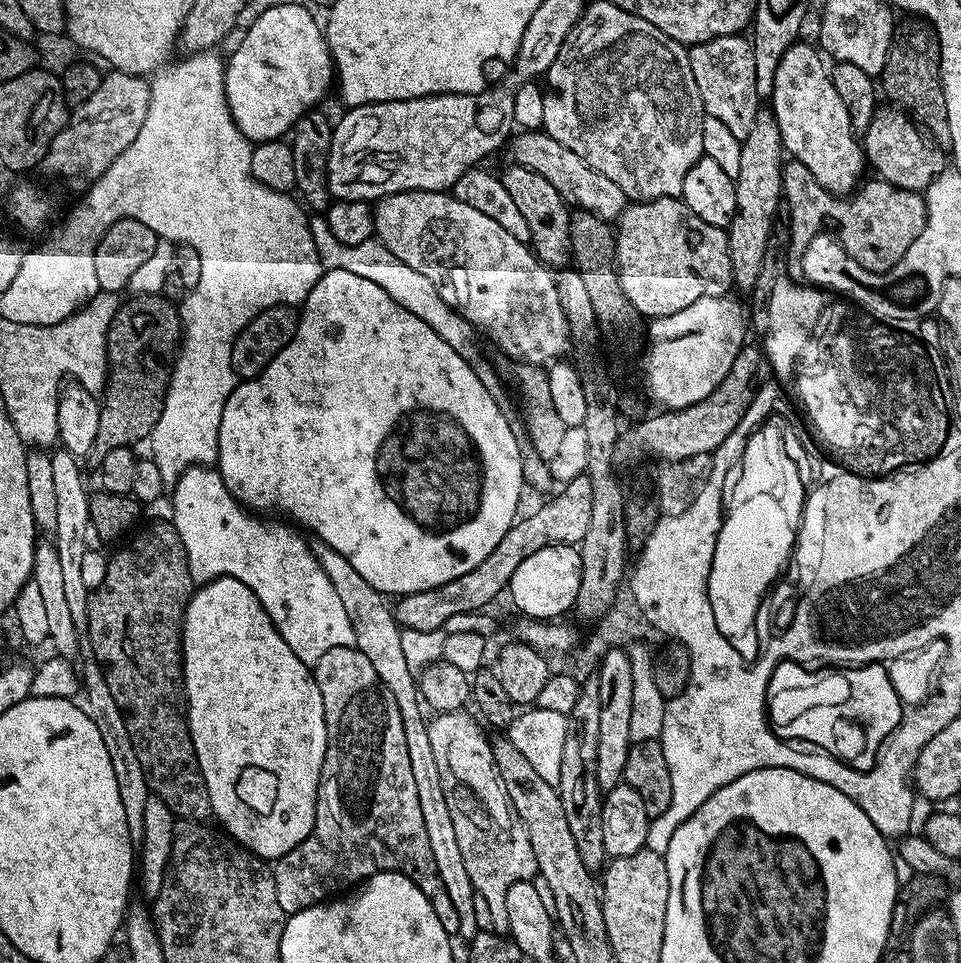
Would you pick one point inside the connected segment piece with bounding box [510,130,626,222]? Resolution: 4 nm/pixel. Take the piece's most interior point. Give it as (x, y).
(577, 183)

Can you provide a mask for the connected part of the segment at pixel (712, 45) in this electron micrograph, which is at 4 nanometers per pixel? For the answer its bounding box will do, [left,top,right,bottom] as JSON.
[688,34,758,140]

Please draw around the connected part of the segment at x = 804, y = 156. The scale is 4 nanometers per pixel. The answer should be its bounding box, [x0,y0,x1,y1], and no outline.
[770,43,866,197]

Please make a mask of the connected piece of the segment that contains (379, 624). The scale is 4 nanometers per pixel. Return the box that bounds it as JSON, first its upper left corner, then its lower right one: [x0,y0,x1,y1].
[310,539,478,938]

